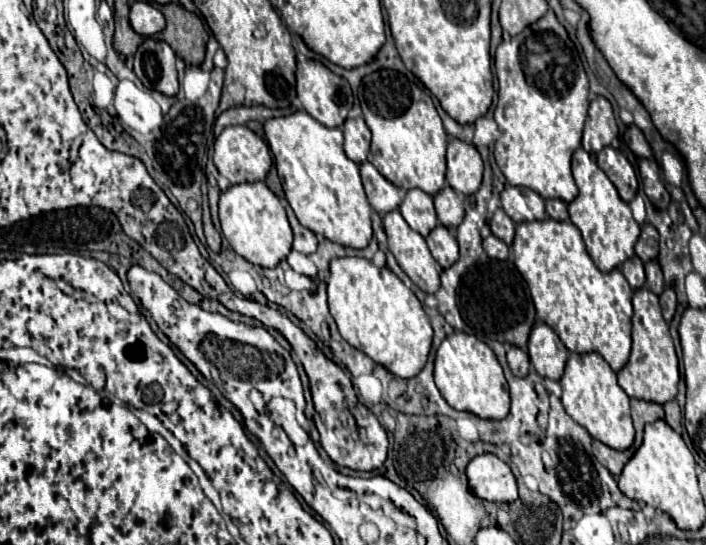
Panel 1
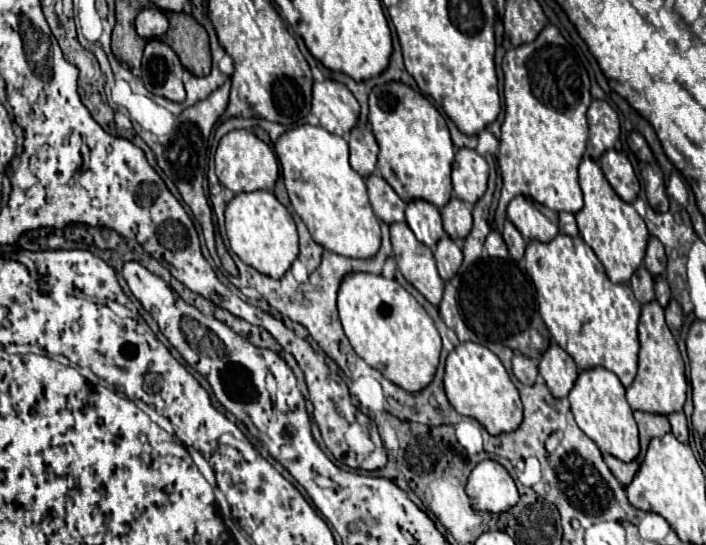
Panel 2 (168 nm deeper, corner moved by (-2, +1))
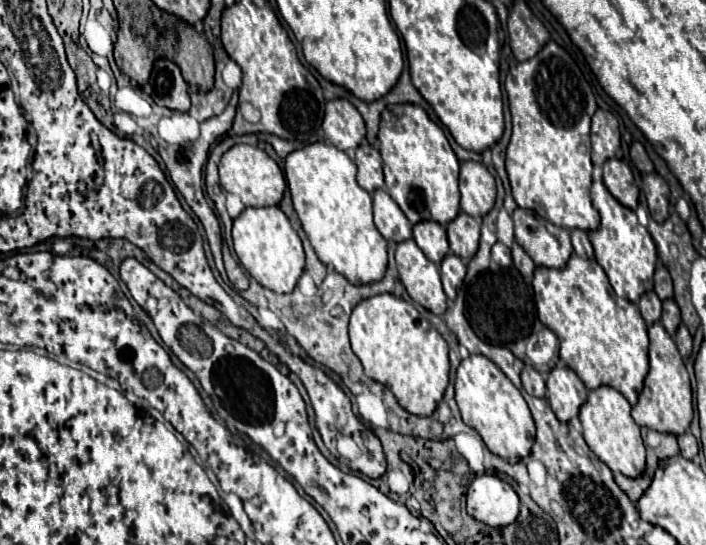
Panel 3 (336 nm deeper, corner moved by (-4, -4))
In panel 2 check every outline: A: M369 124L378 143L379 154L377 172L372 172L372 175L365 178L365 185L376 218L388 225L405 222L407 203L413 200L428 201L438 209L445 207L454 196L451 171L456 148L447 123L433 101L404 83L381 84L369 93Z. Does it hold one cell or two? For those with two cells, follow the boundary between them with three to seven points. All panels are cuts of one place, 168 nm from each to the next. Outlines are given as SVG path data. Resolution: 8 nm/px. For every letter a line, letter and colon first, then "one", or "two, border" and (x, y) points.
A: two, border (377, 172), (391, 188), (406, 204)

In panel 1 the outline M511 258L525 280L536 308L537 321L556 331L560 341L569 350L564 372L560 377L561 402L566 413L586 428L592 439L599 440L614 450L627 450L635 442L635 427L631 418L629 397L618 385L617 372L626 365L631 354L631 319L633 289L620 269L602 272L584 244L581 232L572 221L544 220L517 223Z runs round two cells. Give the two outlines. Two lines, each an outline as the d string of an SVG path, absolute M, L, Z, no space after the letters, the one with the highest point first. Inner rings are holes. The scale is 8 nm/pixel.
M546 217L544 220L517 223L511 244L511 258L529 289L536 308L537 321L544 322L554 329L569 352L578 354L597 352L614 372L620 371L626 365L632 345L633 289L620 269L602 272L597 268L586 250L581 232L572 221Z
M569 352L560 377L561 402L566 413L586 428L592 439L614 450L627 450L635 442L635 427L631 418L629 397L618 385L617 372L597 352L578 354Z

